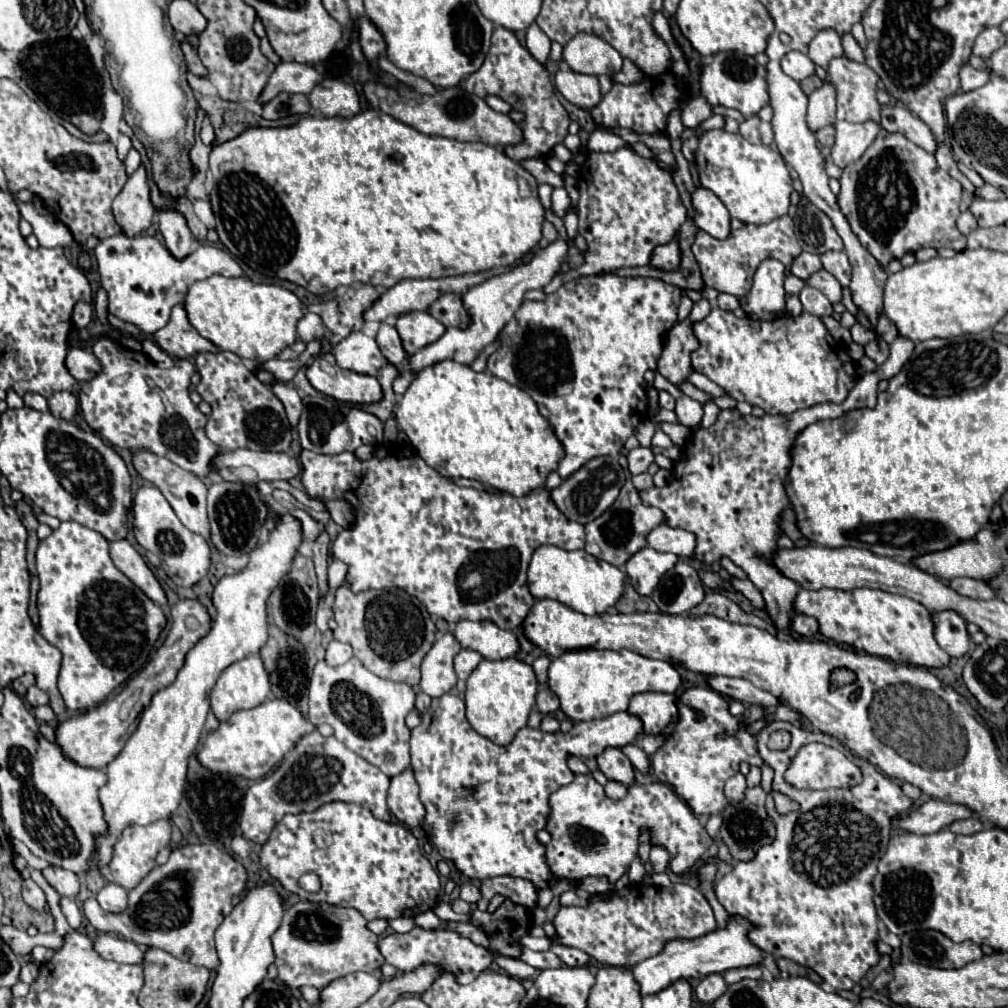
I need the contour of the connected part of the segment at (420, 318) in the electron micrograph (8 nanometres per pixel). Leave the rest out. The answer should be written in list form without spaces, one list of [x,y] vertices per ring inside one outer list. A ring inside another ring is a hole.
[[[427,311],[405,313],[397,317],[395,327],[397,327],[397,333],[401,335],[401,343],[405,347],[407,357],[415,355],[419,349],[437,341],[445,333],[445,327]]]

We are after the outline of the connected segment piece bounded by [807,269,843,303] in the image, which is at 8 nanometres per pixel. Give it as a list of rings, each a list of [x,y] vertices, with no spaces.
[[[825,269],[817,271],[815,275],[811,275],[811,279],[809,279],[807,283],[809,283],[811,287],[819,289],[825,297],[829,297],[831,303],[839,303],[839,301],[841,301],[841,291],[843,291],[843,287],[841,287],[839,281],[837,281],[831,273],[827,273]]]

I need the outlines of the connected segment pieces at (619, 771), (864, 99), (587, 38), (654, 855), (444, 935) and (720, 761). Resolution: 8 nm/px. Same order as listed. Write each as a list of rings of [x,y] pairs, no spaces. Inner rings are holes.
[[[607,747],[599,757],[597,757],[597,765],[603,771],[603,775],[607,779],[619,781],[623,785],[631,785],[633,783],[633,765],[629,763],[629,759],[621,753],[621,749],[615,747]]]
[[[847,57],[833,59],[827,75],[837,75],[837,107],[839,115],[851,123],[879,121],[879,103],[875,99],[877,73],[865,63],[849,61]]]
[[[579,33],[563,47],[563,61],[585,75],[615,75],[621,71],[621,55],[597,35]]]
[[[651,847],[651,857],[649,857],[653,869],[657,873],[665,871],[669,865],[669,851],[665,851],[665,847]]]
[[[415,927],[413,931],[401,935],[401,933],[393,933],[387,937],[381,937],[379,941],[379,949],[385,957],[385,961],[389,965],[393,965],[395,969],[407,973],[417,969],[421,963],[435,963],[435,965],[445,965],[445,971],[453,971],[457,973],[457,981],[459,983],[471,983],[481,971],[489,969],[493,957],[485,947],[479,947],[475,943],[471,943],[469,939],[449,931],[449,929],[437,929],[437,931],[425,931],[421,927]]]
[[[685,689],[677,697],[677,707],[679,719],[673,733],[651,757],[655,777],[661,783],[669,783],[675,795],[681,797],[695,815],[723,813],[729,803],[723,787],[725,781],[735,775],[735,767],[739,767],[743,761],[757,767],[763,765],[763,759],[757,753],[757,743],[749,731],[741,731],[741,727],[745,727],[745,717],[731,715],[729,701],[725,701],[725,697],[713,689]],[[689,711],[693,719],[687,715]],[[721,735],[729,735],[729,739],[721,739]]]

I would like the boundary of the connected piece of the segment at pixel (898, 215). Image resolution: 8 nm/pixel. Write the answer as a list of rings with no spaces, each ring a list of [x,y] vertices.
[[[881,129],[881,133],[879,133],[877,139],[867,147],[867,151],[861,155],[861,159],[855,161],[855,163],[849,163],[849,167],[843,169],[839,183],[841,183],[841,191],[837,193],[837,205],[839,205],[841,213],[847,217],[849,225],[851,225],[851,231],[857,235],[859,243],[861,243],[861,245],[863,245],[863,247],[865,247],[875,259],[877,259],[877,263],[881,263],[881,269],[887,271],[887,265],[889,265],[891,259],[901,259],[903,255],[907,255],[907,253],[915,253],[915,251],[919,251],[919,249],[923,249],[923,247],[933,247],[933,249],[939,249],[939,247],[951,247],[951,249],[955,249],[955,251],[963,251],[963,249],[967,247],[965,235],[961,235],[961,231],[957,231],[957,225],[955,225],[955,221],[957,221],[957,217],[959,217],[959,213],[961,213],[961,211],[959,211],[959,201],[961,201],[961,183],[955,181],[949,173],[941,171],[941,169],[937,167],[935,157],[933,157],[931,153],[927,153],[925,149],[917,147],[915,143],[911,143],[905,135],[901,135],[901,133],[889,133],[889,131]]]

